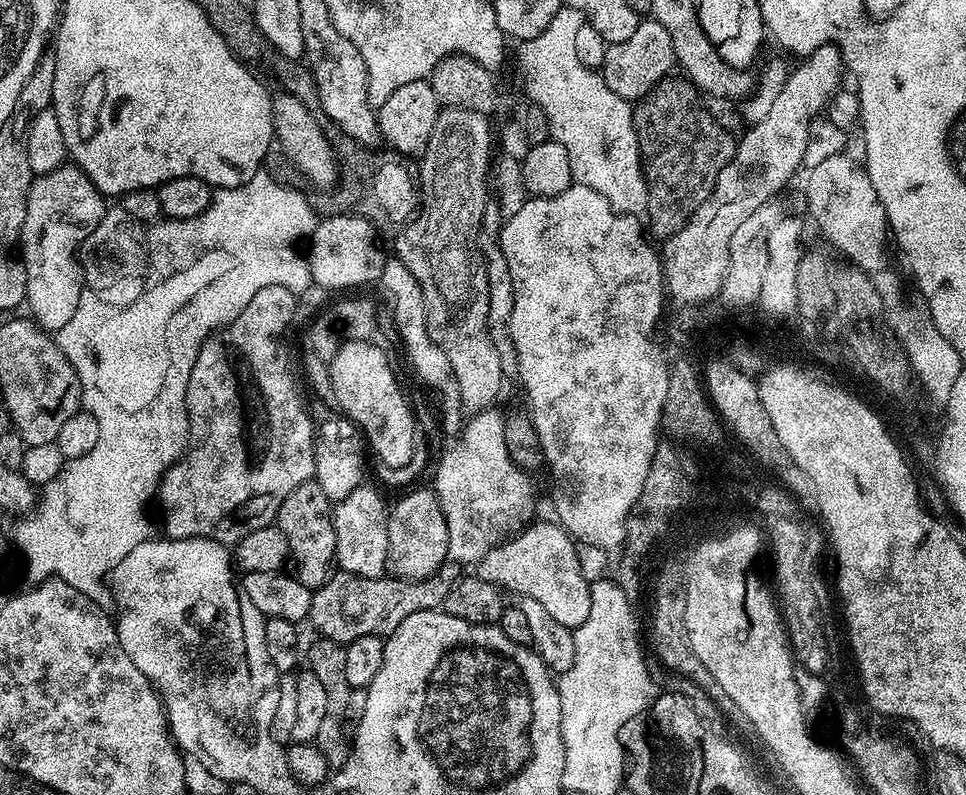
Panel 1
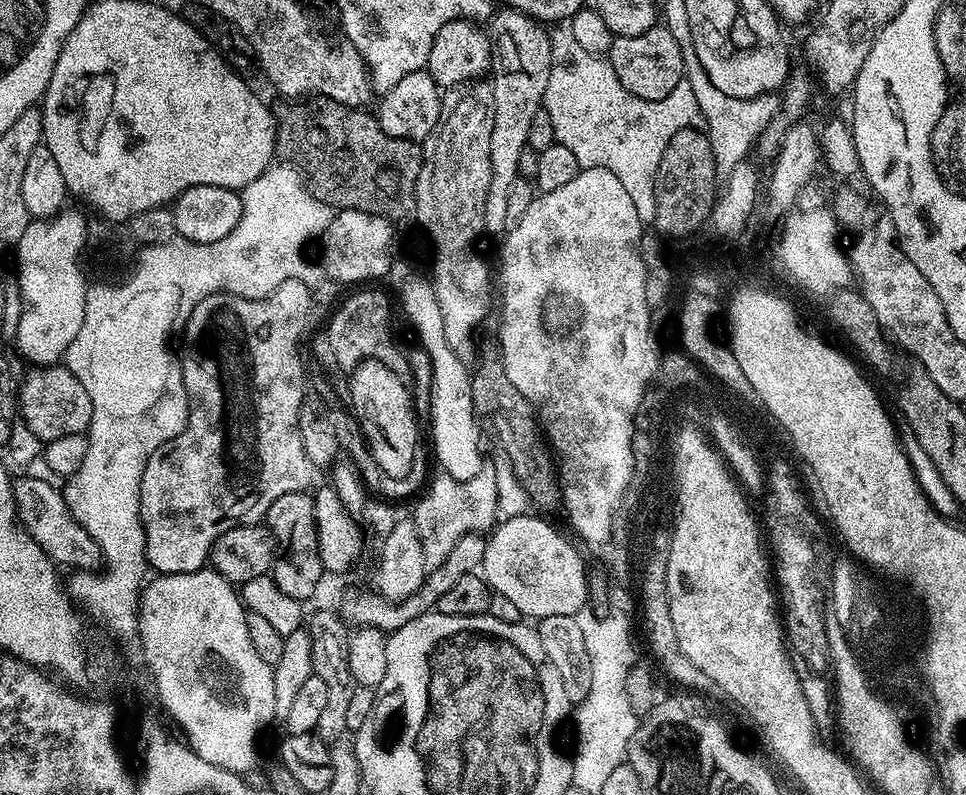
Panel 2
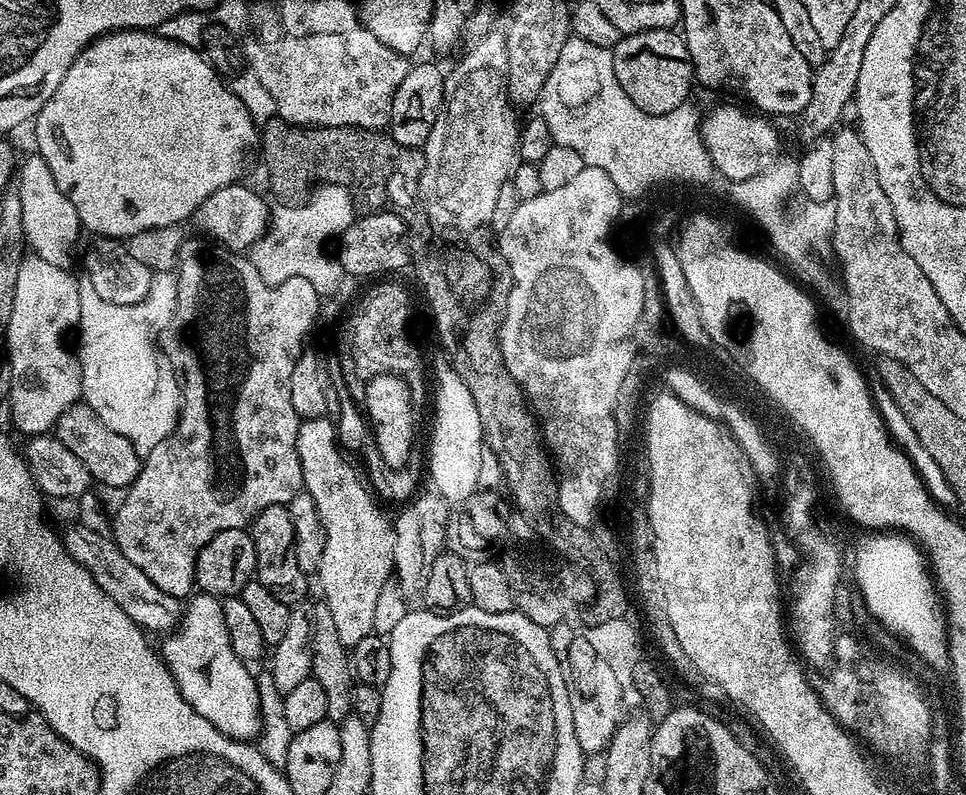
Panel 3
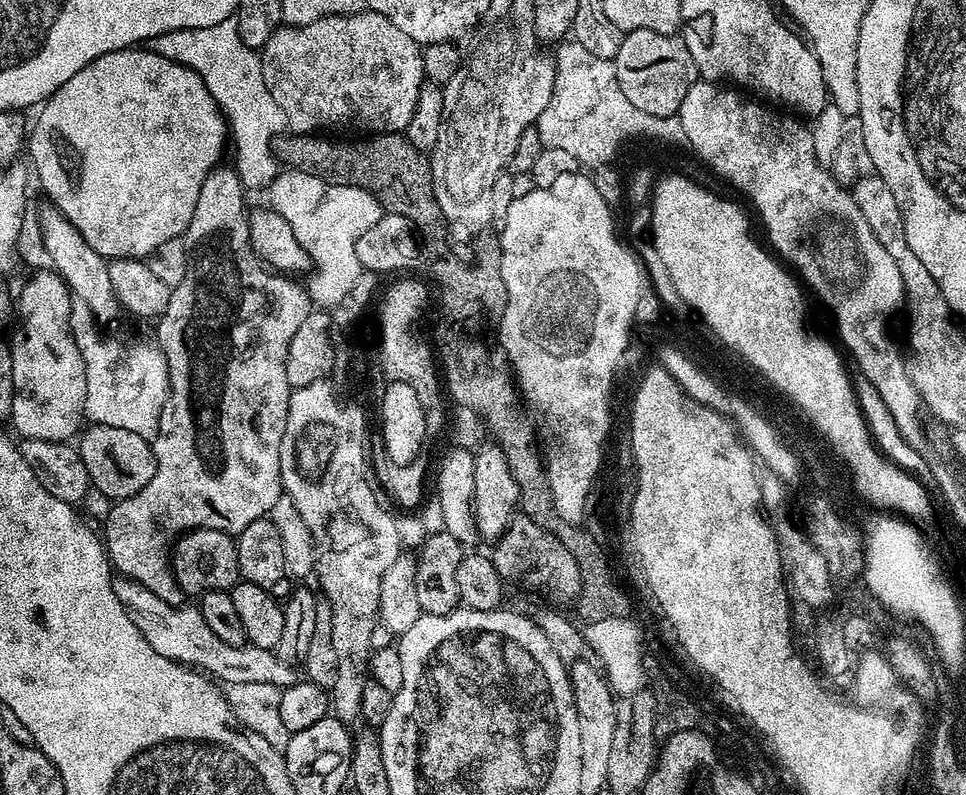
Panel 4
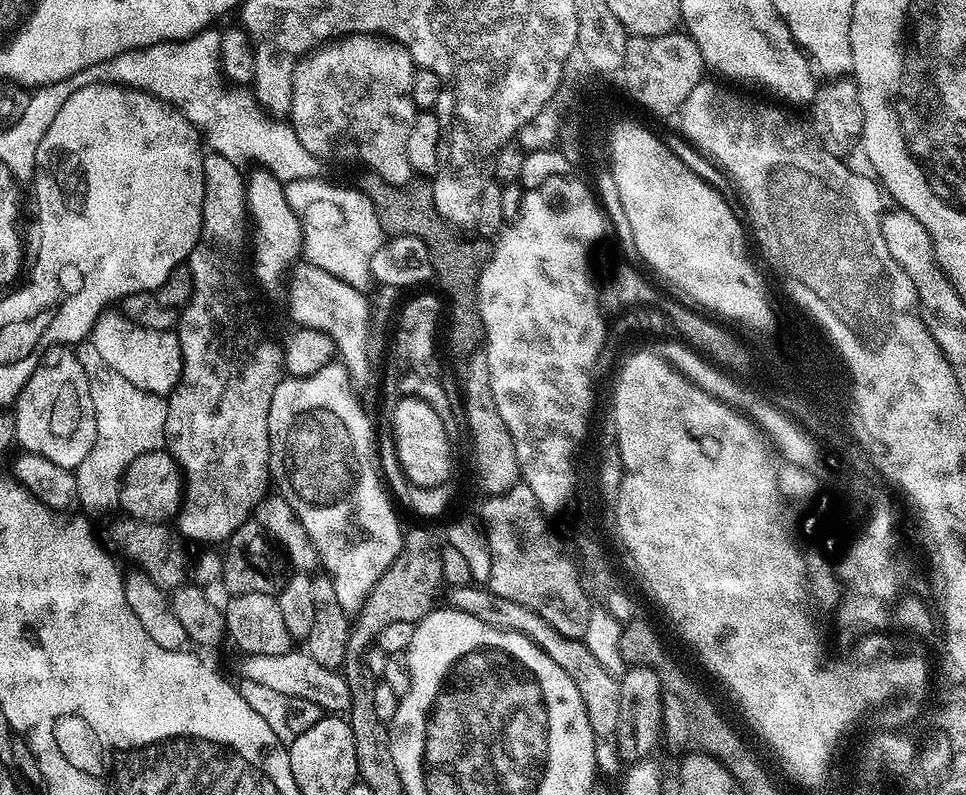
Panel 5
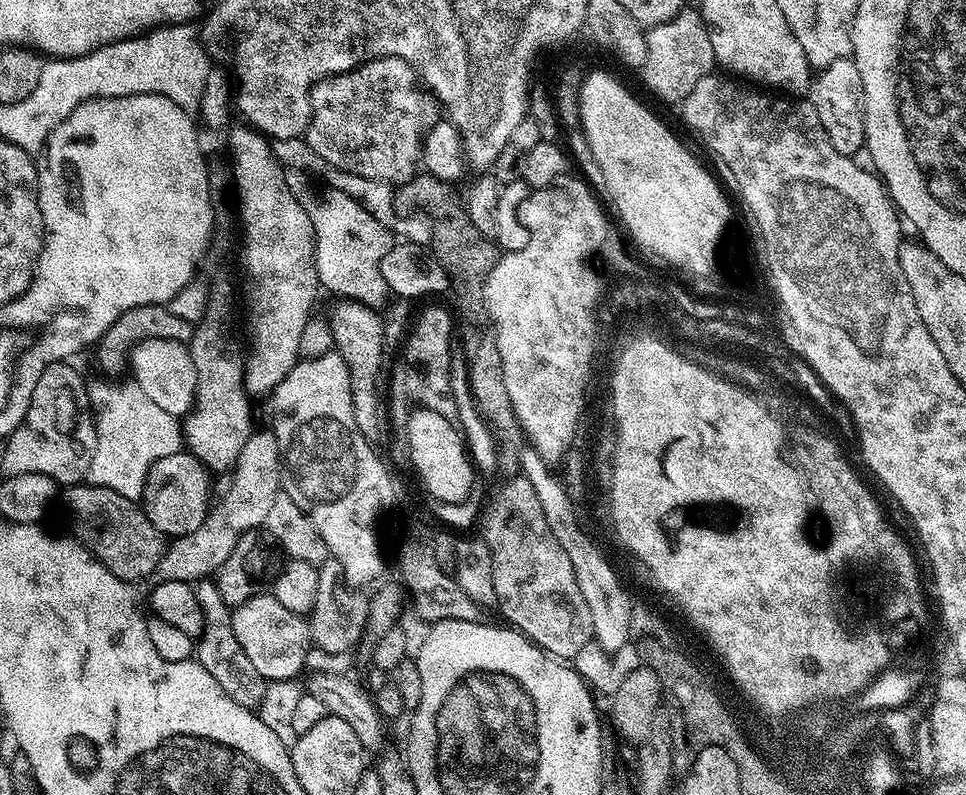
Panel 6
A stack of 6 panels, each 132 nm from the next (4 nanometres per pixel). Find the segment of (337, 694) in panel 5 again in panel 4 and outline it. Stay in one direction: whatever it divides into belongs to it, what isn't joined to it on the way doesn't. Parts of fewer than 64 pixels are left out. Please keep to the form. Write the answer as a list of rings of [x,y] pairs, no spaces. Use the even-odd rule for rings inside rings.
[[[127,578],[113,579],[112,589],[114,594],[118,594],[118,602],[122,602],[122,606],[131,612],[133,620],[152,649],[162,654],[162,658],[170,658],[185,666],[195,666],[221,685],[264,682],[286,689],[298,679],[298,673],[292,669],[293,661],[277,654],[273,649],[259,648],[247,642],[242,646],[230,646],[230,642],[222,642],[222,638],[218,638],[218,634],[214,634],[214,630],[206,626],[206,618],[202,618],[199,607],[167,604],[146,586]]]

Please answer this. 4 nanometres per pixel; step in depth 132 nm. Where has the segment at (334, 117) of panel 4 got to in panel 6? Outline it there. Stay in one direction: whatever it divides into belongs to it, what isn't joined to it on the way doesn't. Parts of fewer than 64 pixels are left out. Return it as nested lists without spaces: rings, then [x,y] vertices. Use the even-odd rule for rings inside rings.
[[[380,56],[376,60],[367,60],[365,64],[359,64],[354,70],[343,72],[337,76],[327,76],[325,80],[320,80],[312,87],[312,117],[308,123],[306,139],[314,150],[314,154],[320,160],[324,160],[330,166],[334,166],[343,172],[358,174],[358,178],[374,178],[375,180],[385,180],[393,186],[407,186],[417,175],[418,165],[422,160],[422,129],[418,120],[419,100],[421,89],[416,89],[418,85],[418,73],[415,68],[409,66],[404,60],[399,60],[397,56]]]

